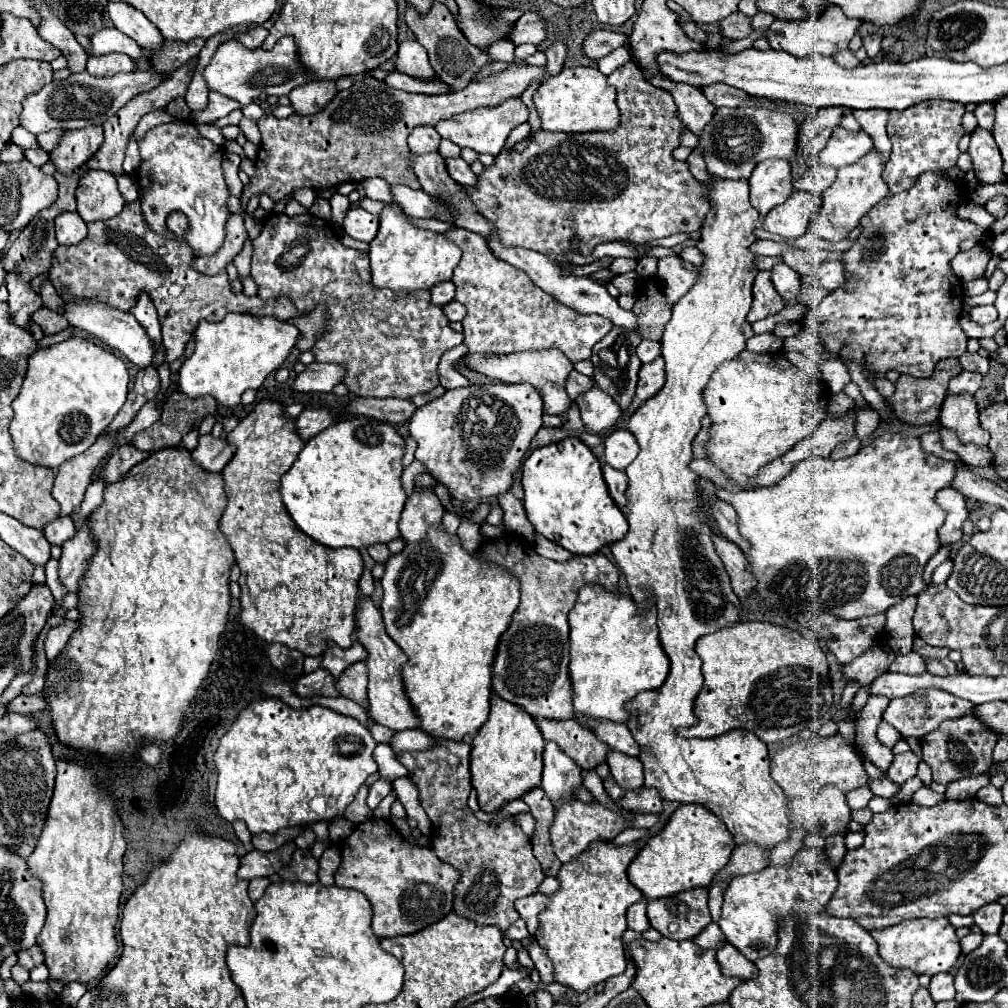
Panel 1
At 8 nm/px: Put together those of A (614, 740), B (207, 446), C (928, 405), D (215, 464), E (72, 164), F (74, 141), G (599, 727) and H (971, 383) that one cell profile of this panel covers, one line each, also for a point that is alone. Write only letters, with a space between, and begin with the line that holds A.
A G
B D
C
E F
H

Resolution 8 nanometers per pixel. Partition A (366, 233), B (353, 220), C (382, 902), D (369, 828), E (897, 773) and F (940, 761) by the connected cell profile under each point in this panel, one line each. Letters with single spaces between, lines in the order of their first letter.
A B
C D
E
F

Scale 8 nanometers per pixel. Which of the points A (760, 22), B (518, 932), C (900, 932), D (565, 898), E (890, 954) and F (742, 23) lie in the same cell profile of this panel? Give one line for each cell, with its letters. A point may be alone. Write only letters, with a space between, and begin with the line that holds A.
A
B
C E
D
F

